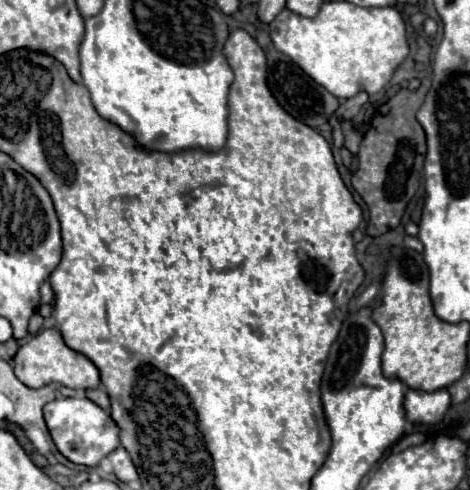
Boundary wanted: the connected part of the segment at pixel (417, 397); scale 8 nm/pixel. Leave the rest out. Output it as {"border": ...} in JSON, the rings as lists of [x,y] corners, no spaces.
{"border":[[[408,390],[404,408],[406,408],[406,418],[418,424],[440,424],[452,404],[452,398],[448,390],[434,390],[434,392],[424,392],[424,390]]]}

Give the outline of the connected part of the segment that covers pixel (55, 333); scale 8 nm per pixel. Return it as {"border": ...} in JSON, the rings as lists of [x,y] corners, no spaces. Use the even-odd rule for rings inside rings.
{"border":[[[58,328],[42,330],[34,338],[30,338],[26,344],[22,344],[18,352],[12,356],[12,366],[14,366],[14,374],[18,376],[18,380],[30,388],[42,388],[52,382],[58,382],[74,390],[86,390],[86,388],[100,386],[98,368],[86,356],[68,348]]]}

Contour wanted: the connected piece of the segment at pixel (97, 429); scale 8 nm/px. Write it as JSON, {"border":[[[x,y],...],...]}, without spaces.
{"border":[[[58,396],[56,400],[44,406],[44,420],[60,454],[74,464],[82,464],[90,468],[100,466],[100,460],[120,446],[118,424],[104,408],[96,406],[86,396],[74,396],[74,398]]]}

